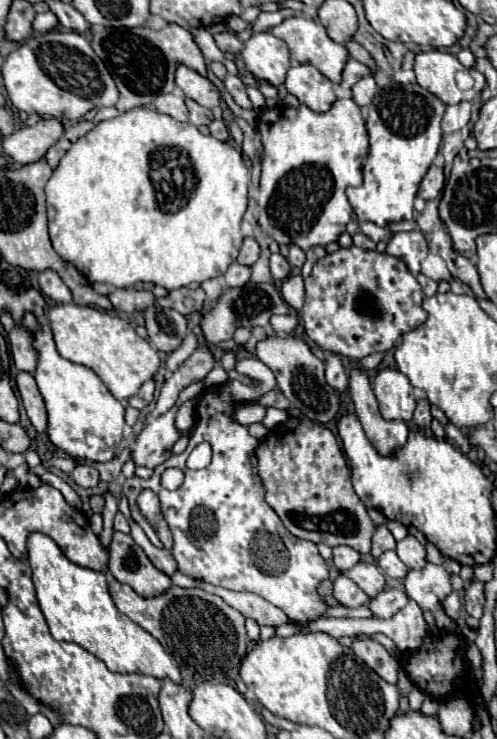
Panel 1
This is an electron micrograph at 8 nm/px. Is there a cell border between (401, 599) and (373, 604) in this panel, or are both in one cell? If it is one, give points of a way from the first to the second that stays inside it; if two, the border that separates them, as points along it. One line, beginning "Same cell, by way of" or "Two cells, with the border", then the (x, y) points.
Same cell, by way of (389, 607)

